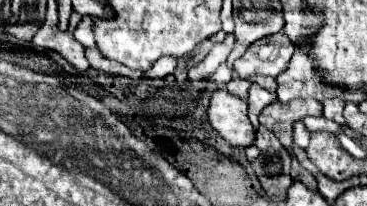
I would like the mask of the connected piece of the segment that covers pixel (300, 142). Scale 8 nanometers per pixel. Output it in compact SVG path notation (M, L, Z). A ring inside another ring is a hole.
M297 121L297 123L295 123L295 131L293 131L293 143L295 143L297 147L303 147L303 149L305 149L307 143L309 143L309 135L311 135L311 133L305 129L305 125L303 125L301 121Z

